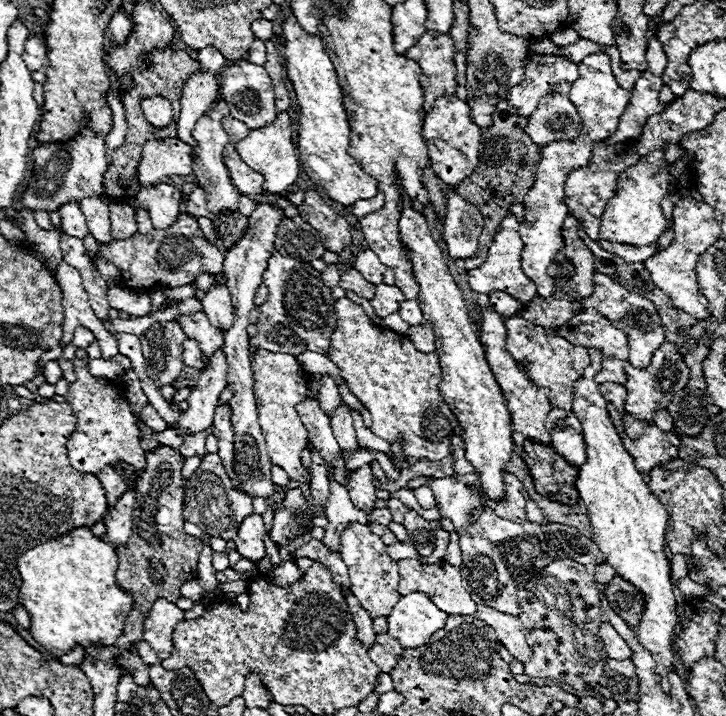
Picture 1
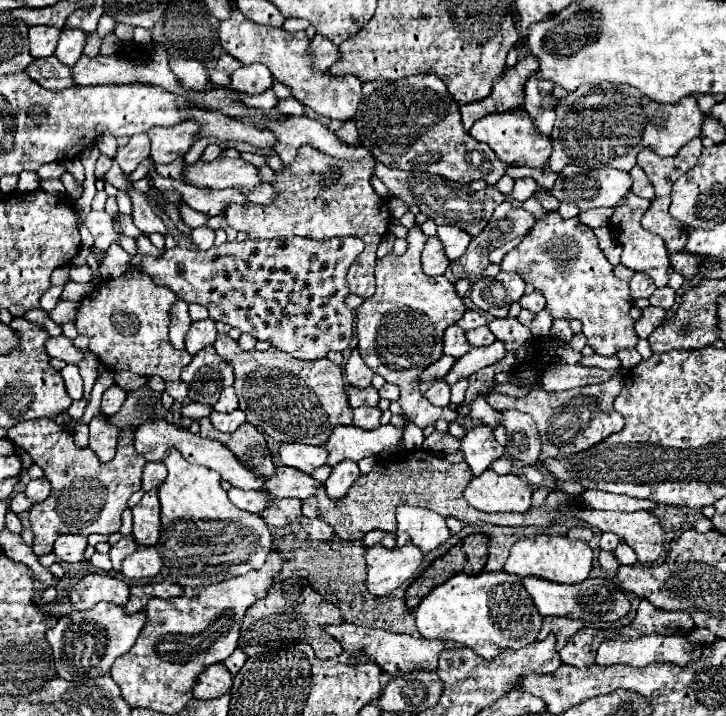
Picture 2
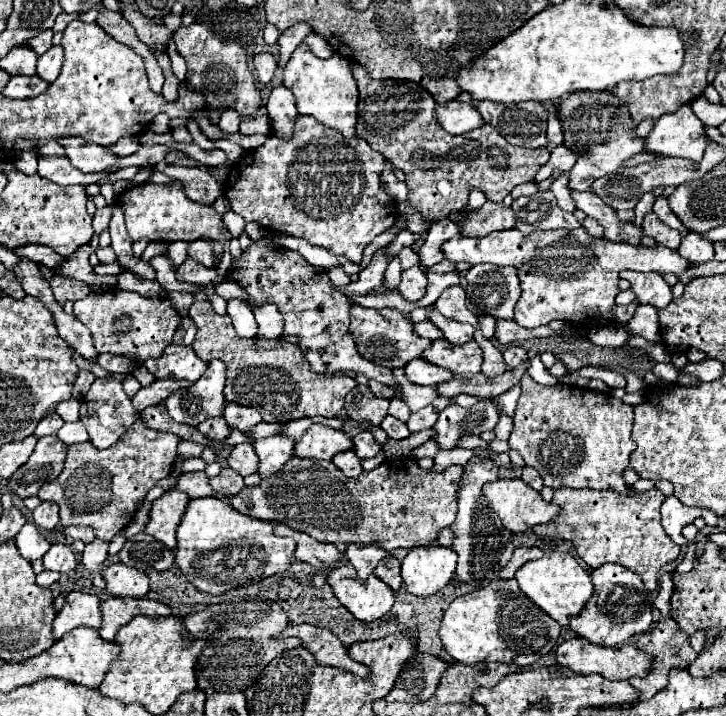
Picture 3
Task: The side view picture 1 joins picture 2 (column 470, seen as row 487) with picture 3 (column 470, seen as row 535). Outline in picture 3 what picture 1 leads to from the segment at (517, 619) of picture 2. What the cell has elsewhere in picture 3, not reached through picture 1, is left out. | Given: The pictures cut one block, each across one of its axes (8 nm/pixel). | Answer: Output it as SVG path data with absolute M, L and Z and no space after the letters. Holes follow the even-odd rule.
M510 578L456 598L444 612L438 634L446 652L460 664L508 662L530 666L554 650L560 636L560 624L554 624L542 608L522 594L516 580Z

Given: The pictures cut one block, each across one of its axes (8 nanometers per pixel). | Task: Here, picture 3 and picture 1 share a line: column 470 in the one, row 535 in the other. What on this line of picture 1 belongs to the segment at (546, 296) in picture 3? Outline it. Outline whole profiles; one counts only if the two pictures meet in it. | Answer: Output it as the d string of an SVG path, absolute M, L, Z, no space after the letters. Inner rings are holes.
M252 512L238 526L238 536L234 538L236 552L242 554L244 558L250 558L250 560L262 560L266 556L264 536L266 536L266 526L264 526L262 516Z

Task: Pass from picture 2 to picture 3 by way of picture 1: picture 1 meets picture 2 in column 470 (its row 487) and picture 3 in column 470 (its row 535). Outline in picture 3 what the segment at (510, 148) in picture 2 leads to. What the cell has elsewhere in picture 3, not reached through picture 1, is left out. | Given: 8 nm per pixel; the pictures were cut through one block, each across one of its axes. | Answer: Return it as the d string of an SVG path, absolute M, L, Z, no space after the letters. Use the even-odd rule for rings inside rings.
M452 100L448 104L438 104L436 120L448 134L464 134L474 128L482 128L484 120L472 104Z

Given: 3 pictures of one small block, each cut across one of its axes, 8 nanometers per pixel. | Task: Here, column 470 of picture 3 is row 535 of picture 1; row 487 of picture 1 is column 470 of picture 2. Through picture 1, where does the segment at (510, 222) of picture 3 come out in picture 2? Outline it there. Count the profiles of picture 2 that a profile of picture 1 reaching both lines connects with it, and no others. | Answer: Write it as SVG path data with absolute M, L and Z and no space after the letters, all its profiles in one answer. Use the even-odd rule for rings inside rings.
M374 160L374 176L378 176L386 184L386 188L390 190L392 196L402 198L406 204L422 206L422 214L432 218L438 226L452 224L452 226L466 230L470 236L476 236L488 224L494 208L504 200L504 194L498 192L494 186L474 192L470 186L462 186L458 182L452 182L452 180L446 180L440 176L408 172L408 170L400 170L400 168L388 168L378 160Z

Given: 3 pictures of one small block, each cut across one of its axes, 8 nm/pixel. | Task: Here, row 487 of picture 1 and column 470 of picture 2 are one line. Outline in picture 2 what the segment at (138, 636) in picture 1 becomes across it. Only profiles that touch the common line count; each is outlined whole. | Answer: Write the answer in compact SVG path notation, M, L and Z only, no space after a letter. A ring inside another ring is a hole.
M434 74L408 76L396 82L366 82L354 122L360 142L390 168L430 172L460 184L484 180L490 186L506 170L506 164L496 158L488 144L476 142L464 132L458 104Z

